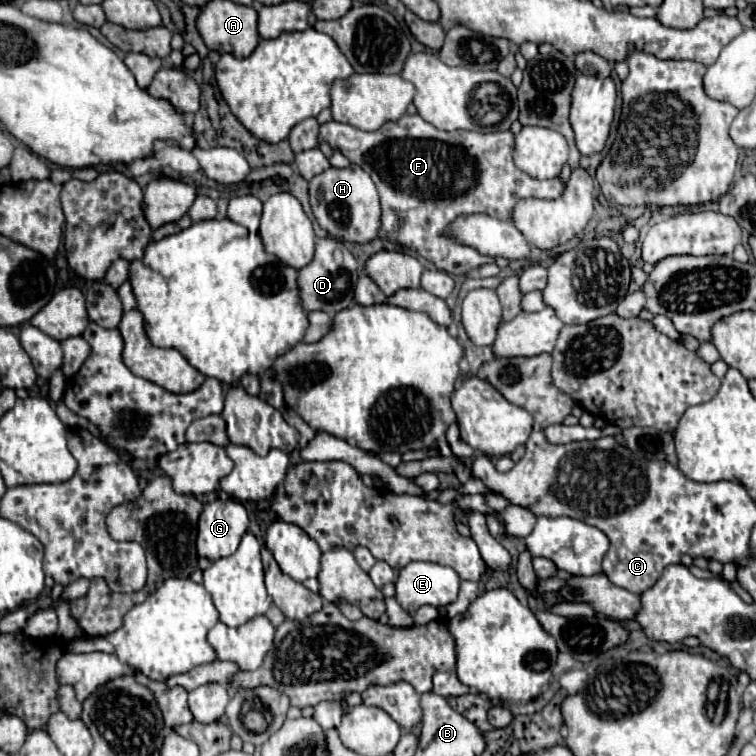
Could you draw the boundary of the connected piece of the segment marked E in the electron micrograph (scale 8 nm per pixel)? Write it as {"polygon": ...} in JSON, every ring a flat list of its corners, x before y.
{"polygon":[[409,563,399,571,395,599,409,613,415,613,421,605,439,609,457,599,459,581,459,575,447,565]]}

